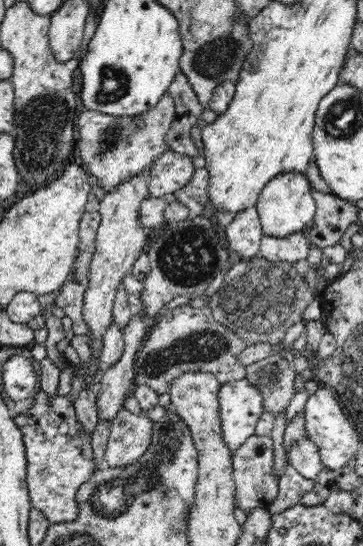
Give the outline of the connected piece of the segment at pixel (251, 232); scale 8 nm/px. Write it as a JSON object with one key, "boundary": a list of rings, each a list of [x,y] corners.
{"boundary":[[[255,206],[234,216],[232,222],[224,230],[226,247],[242,255],[244,261],[254,258],[260,251],[263,237],[258,210]]]}

